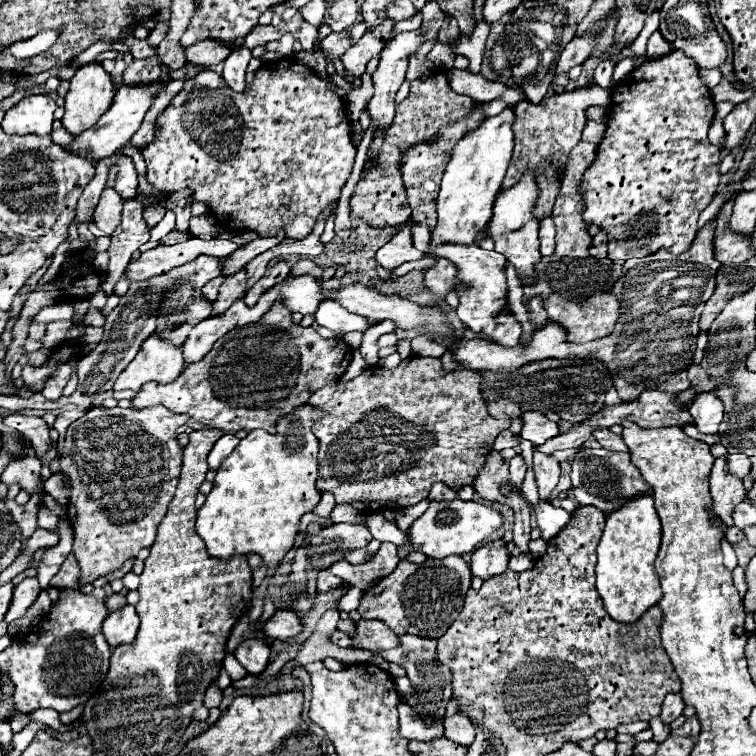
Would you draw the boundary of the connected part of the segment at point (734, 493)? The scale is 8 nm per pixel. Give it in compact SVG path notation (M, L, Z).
M716 460L710 476L710 494L714 500L714 512L722 518L724 526L732 526L732 510L746 498L746 488L740 478L724 470L726 460Z

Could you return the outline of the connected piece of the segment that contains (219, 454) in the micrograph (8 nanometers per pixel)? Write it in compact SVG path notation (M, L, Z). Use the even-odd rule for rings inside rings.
M224 434L224 436L214 444L214 450L208 454L208 466L210 466L212 470L218 470L220 462L236 448L238 442L240 442L240 440L238 440L234 434L232 434L232 436Z

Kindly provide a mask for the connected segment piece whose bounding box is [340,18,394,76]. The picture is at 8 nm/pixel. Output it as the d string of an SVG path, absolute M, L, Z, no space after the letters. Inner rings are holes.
M386 18L380 26L368 30L354 46L348 48L348 52L340 60L342 60L342 64L350 76L362 76L364 74L368 60L372 60L374 56L380 54L380 50L384 48L386 40L392 34L392 30L394 30L394 20Z

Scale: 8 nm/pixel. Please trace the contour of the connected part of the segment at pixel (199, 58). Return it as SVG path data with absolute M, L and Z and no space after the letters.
M212 38L200 40L200 42L196 42L194 46L190 46L190 48L186 50L188 62L202 64L202 66L206 66L206 68L218 66L228 54L230 54L228 46L220 46L220 42L212 42Z

